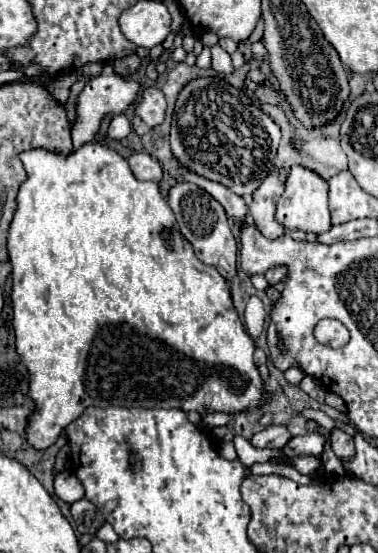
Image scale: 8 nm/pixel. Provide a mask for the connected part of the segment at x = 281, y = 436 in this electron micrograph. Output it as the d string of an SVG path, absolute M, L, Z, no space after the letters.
M267 426L265 430L253 434L251 438L251 444L255 448L273 448L273 450L279 450L281 446L285 446L289 442L291 434L285 426Z

